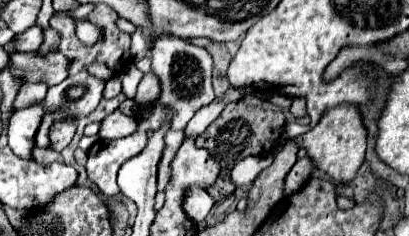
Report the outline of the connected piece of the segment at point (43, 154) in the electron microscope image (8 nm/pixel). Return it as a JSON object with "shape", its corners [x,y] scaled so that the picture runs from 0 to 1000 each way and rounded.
{"shape":[[[86,623],[86,631],[81,631],[81,665],[86,665],[90,691],[105,691],[105,699],[110,699],[110,691],[149,682],[149,653],[137,640],[125,640],[122,627]]]}

